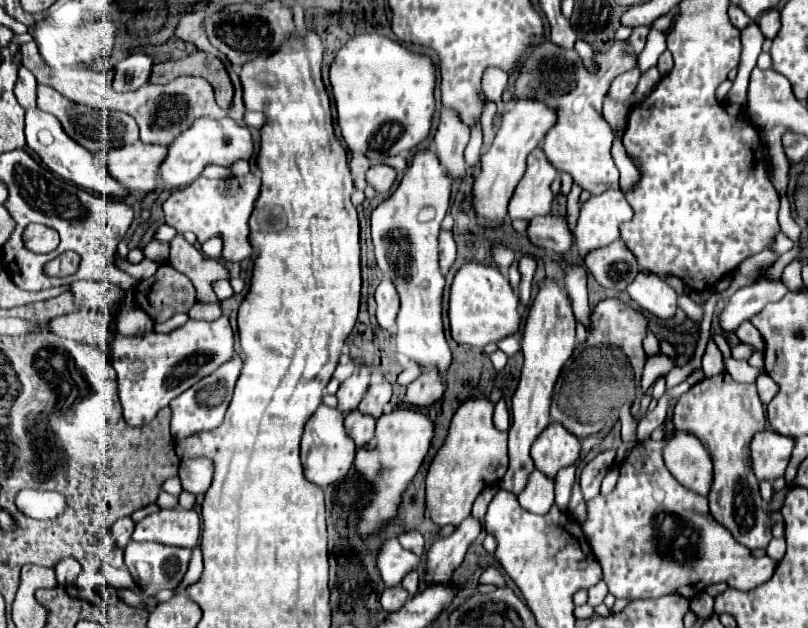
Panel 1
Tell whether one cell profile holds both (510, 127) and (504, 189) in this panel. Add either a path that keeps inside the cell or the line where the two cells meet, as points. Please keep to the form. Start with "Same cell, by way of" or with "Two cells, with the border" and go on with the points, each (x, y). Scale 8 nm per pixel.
Same cell, by way of (503, 171)

